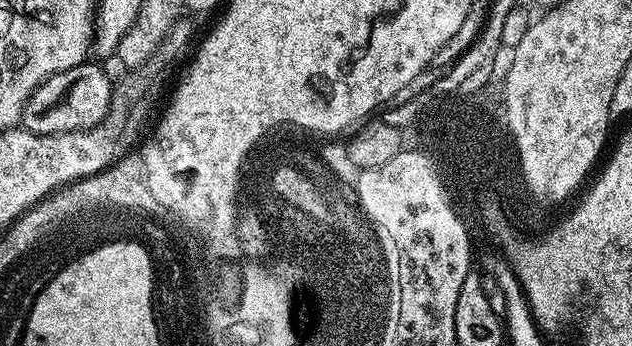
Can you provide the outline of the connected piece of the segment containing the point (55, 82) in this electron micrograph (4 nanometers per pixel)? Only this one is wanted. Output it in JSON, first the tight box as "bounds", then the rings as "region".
{"bounds":[25,64,113,136],"region":[[[80,64],[71,70],[44,77],[43,81],[31,91],[27,100],[25,116],[31,120],[34,131],[44,136],[74,134],[94,131],[99,121],[108,117],[113,101],[111,79],[104,67]]]}

